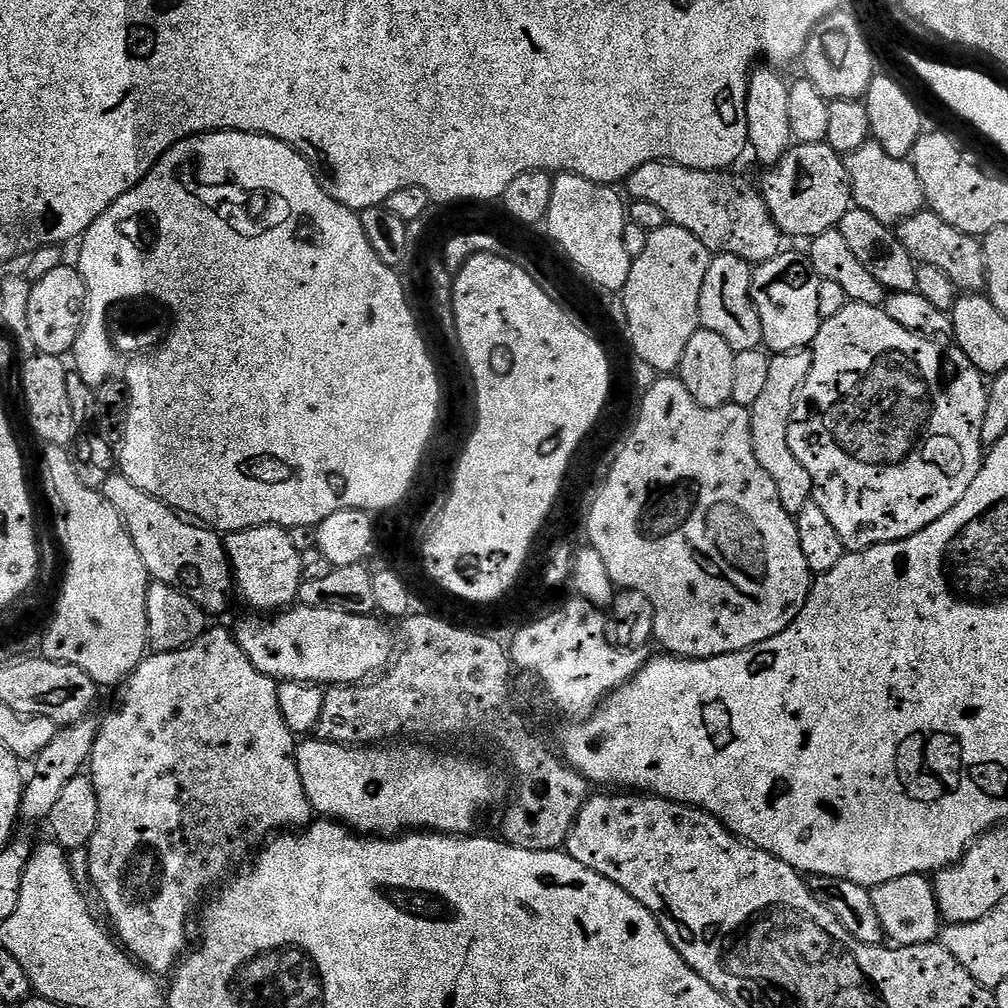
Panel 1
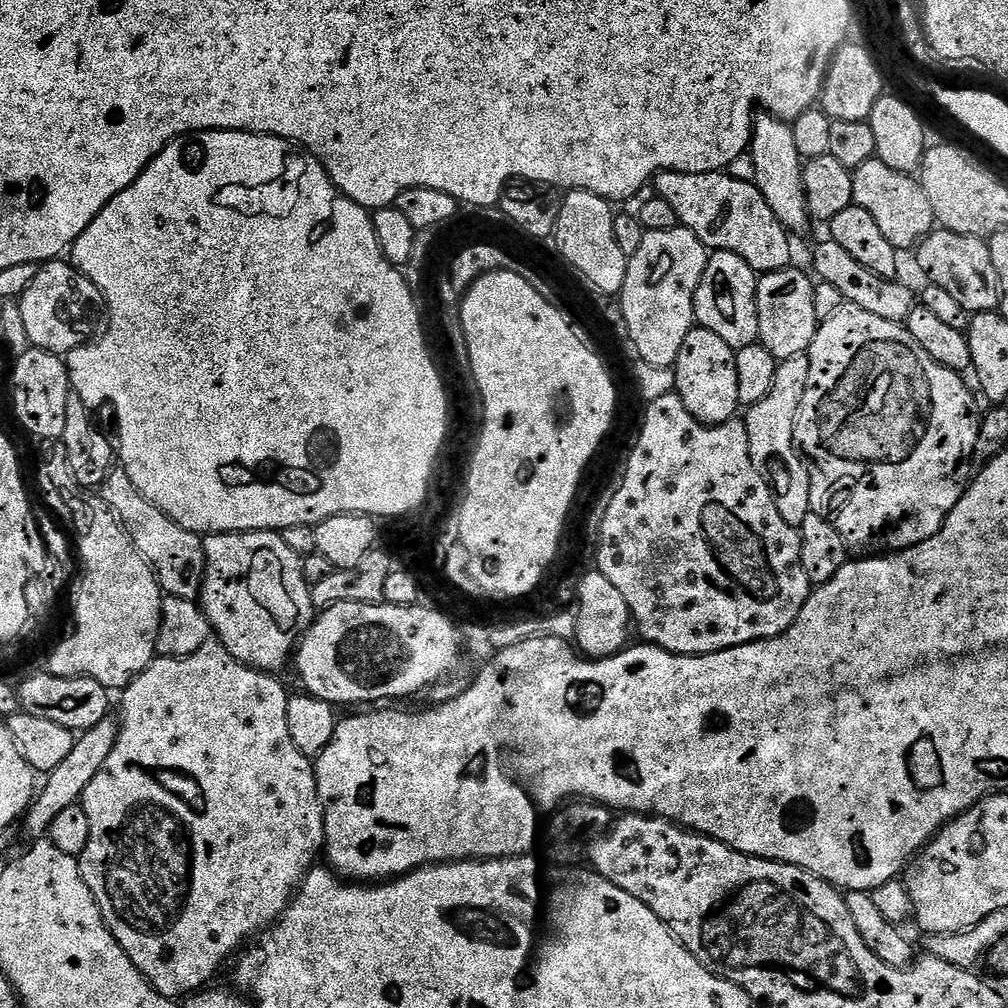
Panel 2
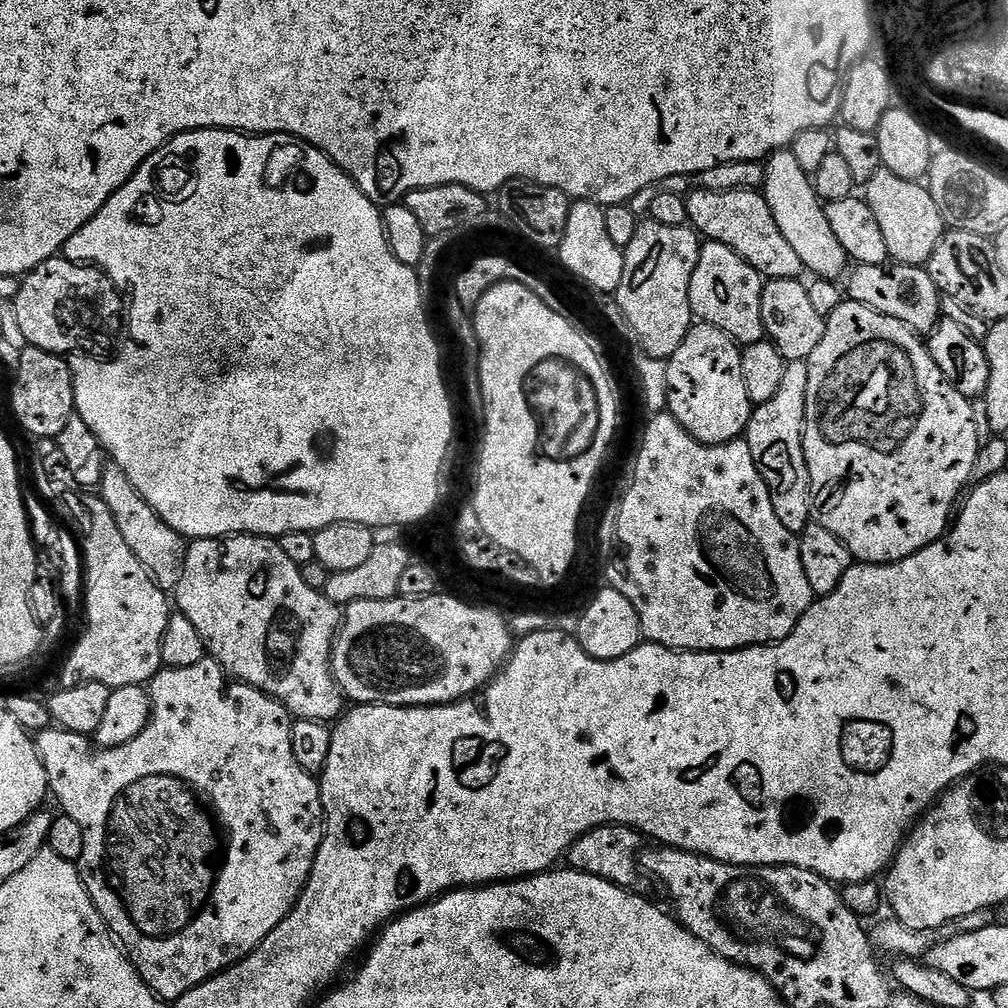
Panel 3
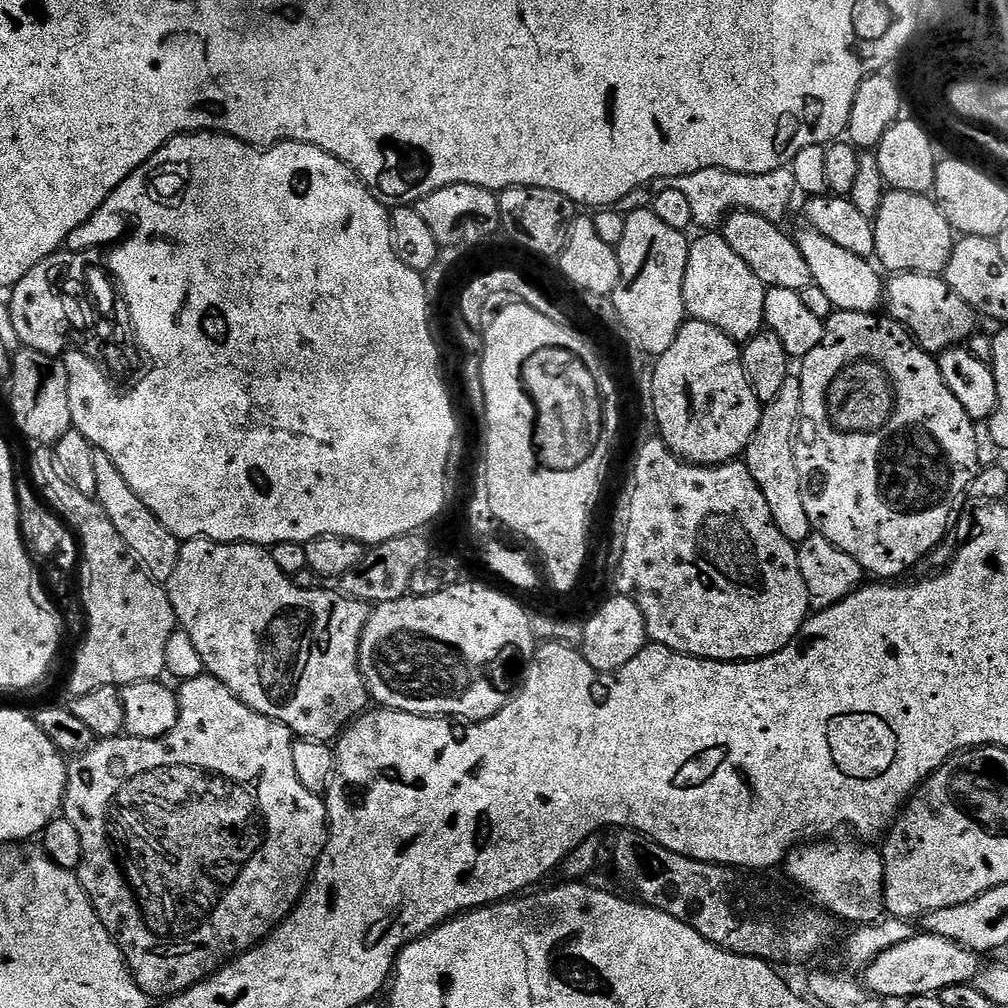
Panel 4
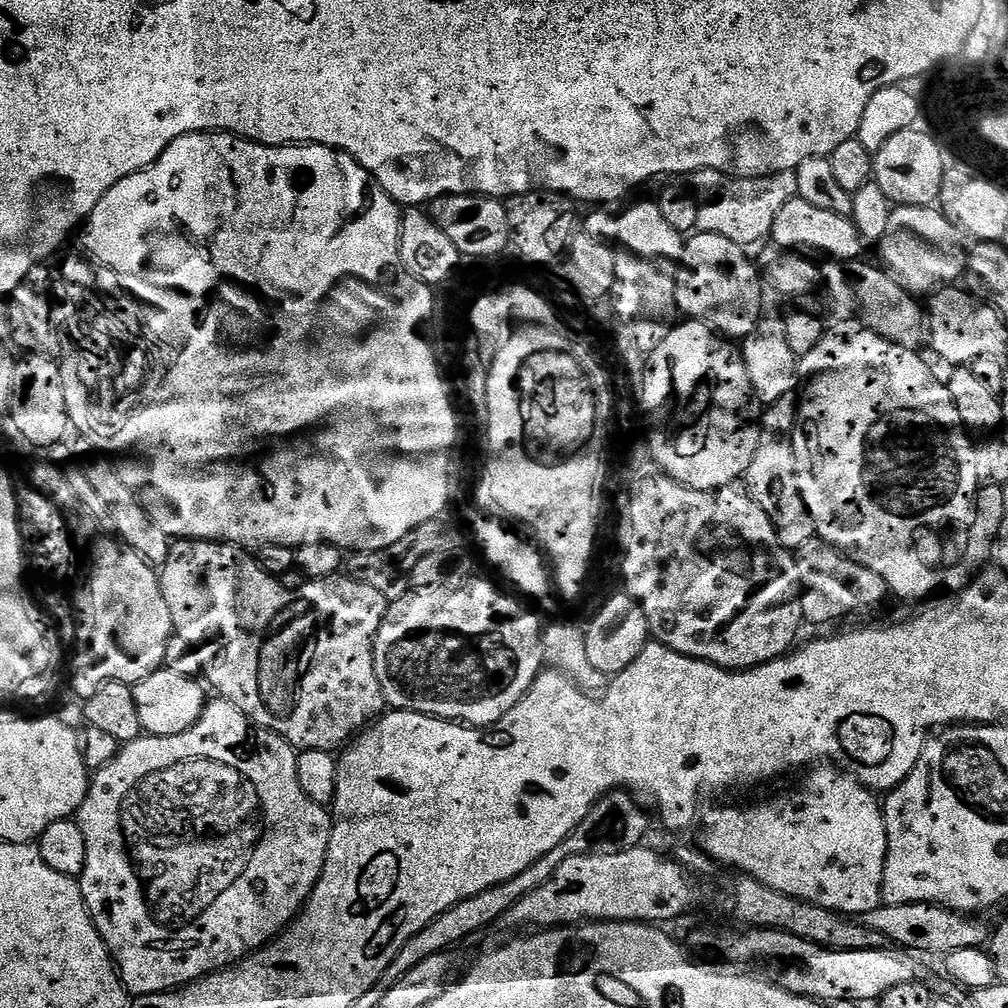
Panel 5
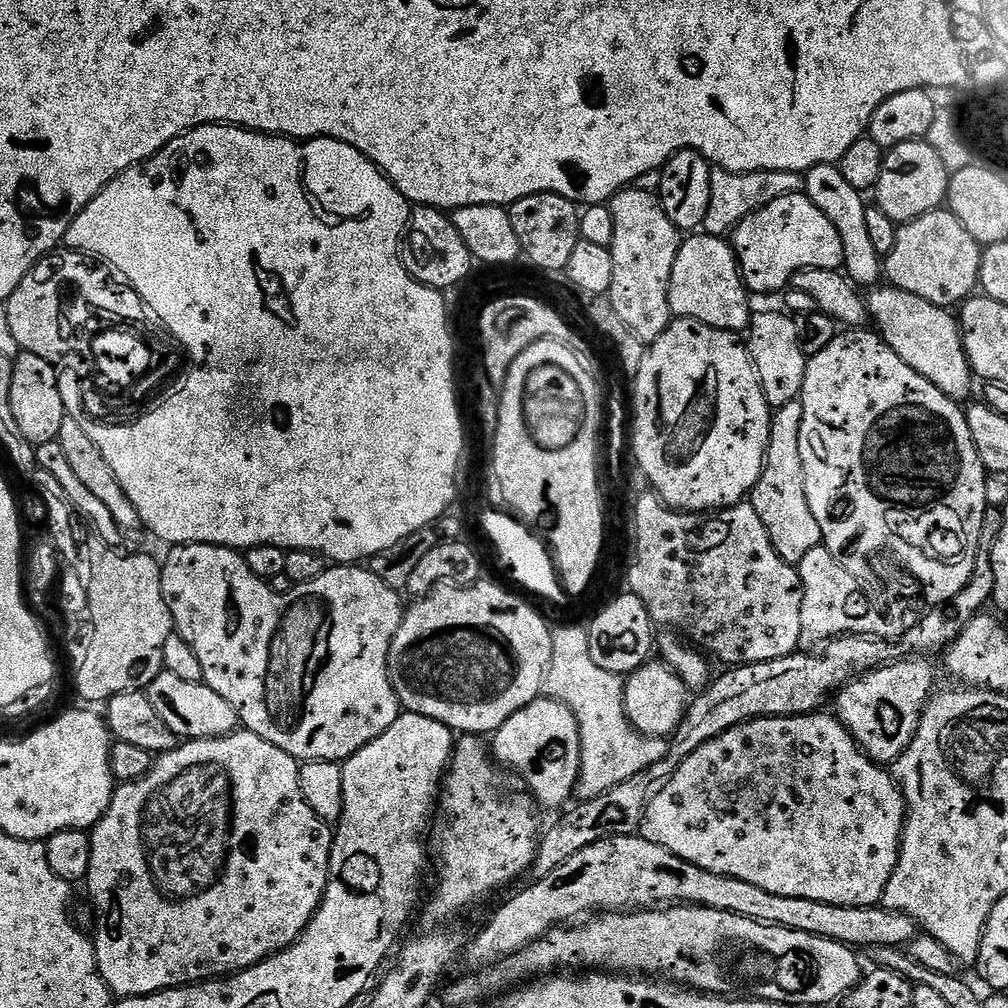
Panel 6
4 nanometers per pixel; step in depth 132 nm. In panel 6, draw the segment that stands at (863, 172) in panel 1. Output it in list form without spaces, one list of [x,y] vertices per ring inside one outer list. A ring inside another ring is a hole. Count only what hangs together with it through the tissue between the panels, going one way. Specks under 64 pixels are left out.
[[[947,210],[927,212],[897,227],[896,242],[887,249],[882,272],[891,287],[918,294],[918,298],[926,298],[939,308],[951,309],[977,291],[981,251],[982,245],[970,238],[955,214]]]

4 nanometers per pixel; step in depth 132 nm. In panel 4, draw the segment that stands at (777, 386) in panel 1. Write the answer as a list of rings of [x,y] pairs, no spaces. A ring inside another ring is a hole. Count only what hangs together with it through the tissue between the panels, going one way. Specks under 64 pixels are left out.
[[[789,374],[786,383],[782,385],[782,391],[774,402],[763,405],[758,430],[754,430],[754,438],[748,443],[746,463],[754,482],[762,490],[766,498],[766,506],[770,506],[770,514],[774,518],[774,526],[786,534],[790,543],[800,545],[814,530],[810,518],[806,518],[806,506],[802,502],[802,486],[798,478],[798,466],[796,465],[796,445],[794,441],[798,436],[798,425],[800,423],[800,411],[802,410],[802,386],[799,375]]]

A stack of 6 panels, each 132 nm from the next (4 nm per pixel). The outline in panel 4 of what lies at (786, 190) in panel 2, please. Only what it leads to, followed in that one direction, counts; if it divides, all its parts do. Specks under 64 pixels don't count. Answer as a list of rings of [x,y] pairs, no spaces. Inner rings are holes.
[[[804,226],[800,233],[795,233],[794,239],[802,250],[802,258],[806,258],[806,266],[810,266],[812,284],[826,293],[833,309],[841,312],[876,312],[881,307],[885,281],[871,259],[842,250],[838,242],[830,242],[830,238],[818,234],[818,230],[810,226]]]

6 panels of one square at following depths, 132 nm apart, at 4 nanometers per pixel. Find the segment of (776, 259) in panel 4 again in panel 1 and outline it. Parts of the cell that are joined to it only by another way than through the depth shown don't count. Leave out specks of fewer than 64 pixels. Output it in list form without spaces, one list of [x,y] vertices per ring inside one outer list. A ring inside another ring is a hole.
[[[667,162],[647,164],[638,166],[638,170],[634,170],[628,176],[626,187],[629,193],[627,192],[627,195],[632,200],[650,202],[650,206],[658,206],[658,210],[666,214],[669,224],[677,224],[682,230],[690,230],[690,234],[694,234],[694,238],[698,238],[698,242],[702,242],[702,246],[706,246],[709,252],[737,256],[747,264],[759,266],[780,255],[782,233],[780,227],[774,222],[763,195],[757,189],[755,192],[746,181],[731,176],[732,174],[728,170],[703,172],[697,168],[687,168],[681,164]]]

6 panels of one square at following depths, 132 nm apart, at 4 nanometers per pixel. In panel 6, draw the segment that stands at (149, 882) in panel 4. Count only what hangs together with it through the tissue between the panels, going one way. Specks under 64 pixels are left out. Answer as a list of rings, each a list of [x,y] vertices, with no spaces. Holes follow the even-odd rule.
[[[237,730],[231,732],[228,736],[219,736],[218,738],[210,738],[209,740],[184,740],[177,743],[174,750],[159,753],[155,757],[155,760],[156,765],[153,766],[152,773],[149,776],[144,776],[141,780],[132,778],[127,782],[121,783],[113,791],[112,801],[106,810],[106,814],[90,832],[92,849],[90,850],[90,870],[86,877],[86,885],[88,884],[88,892],[92,895],[92,904],[96,907],[96,936],[94,932],[96,961],[98,962],[98,970],[102,974],[102,978],[108,983],[108,989],[120,998],[149,996],[155,992],[165,992],[167,988],[183,988],[189,984],[198,984],[213,978],[227,978],[237,972],[243,972],[246,968],[253,968],[254,965],[261,964],[268,957],[274,955],[275,952],[283,952],[284,949],[288,948],[304,933],[306,926],[312,920],[312,915],[320,909],[320,903],[328,885],[328,867],[330,866],[330,858],[332,857],[334,832],[325,820],[318,818],[318,814],[314,814],[314,810],[310,810],[310,806],[302,794],[302,786],[300,785],[300,764],[293,756],[286,754],[286,750],[282,750],[278,746],[266,742],[266,738],[262,738],[258,734],[247,730]],[[218,856],[226,856],[221,874],[218,867],[212,866],[214,858]]]

